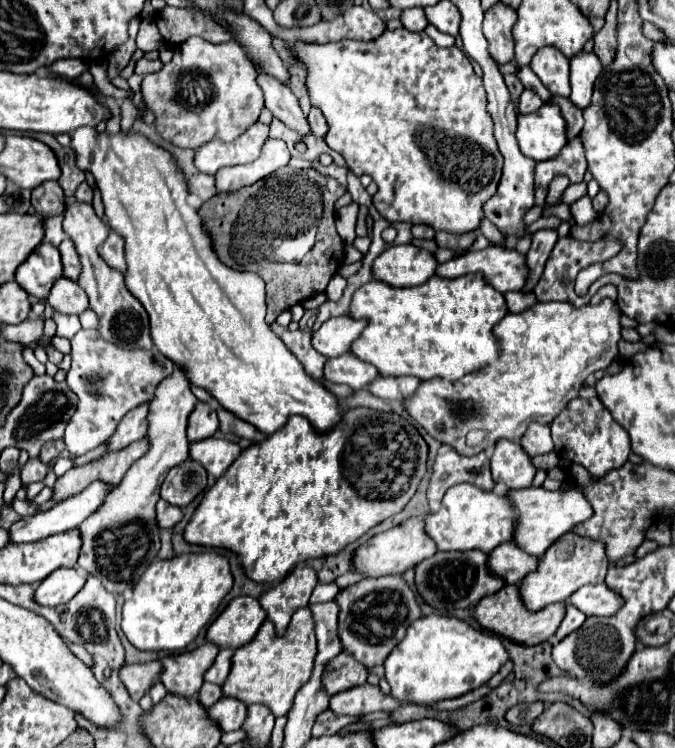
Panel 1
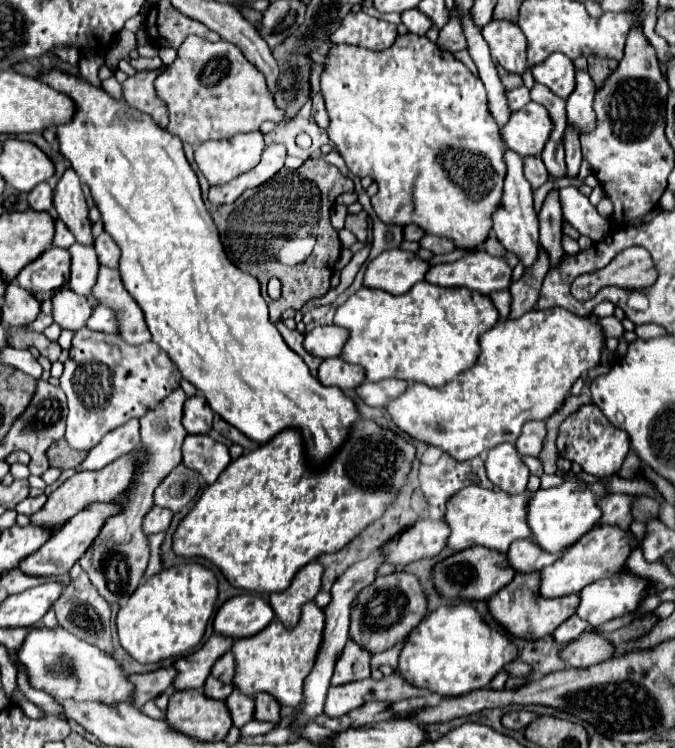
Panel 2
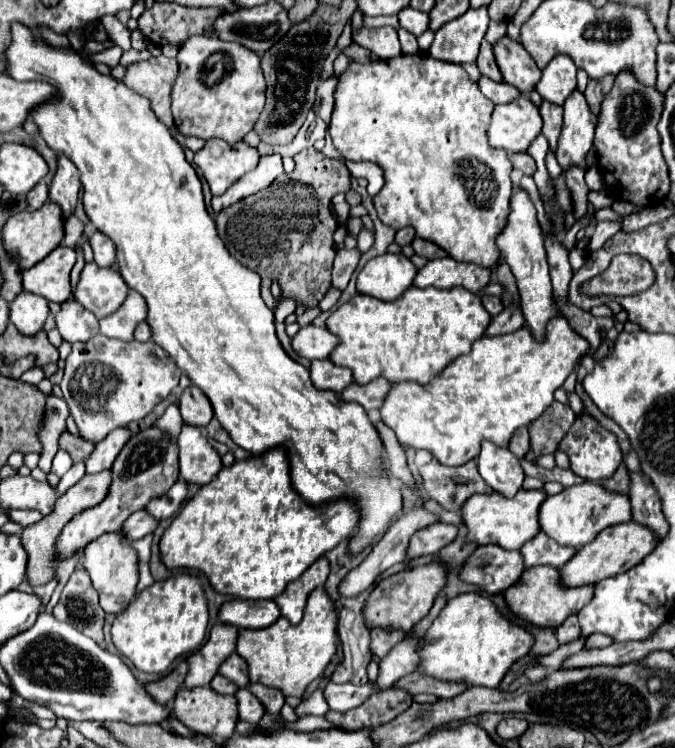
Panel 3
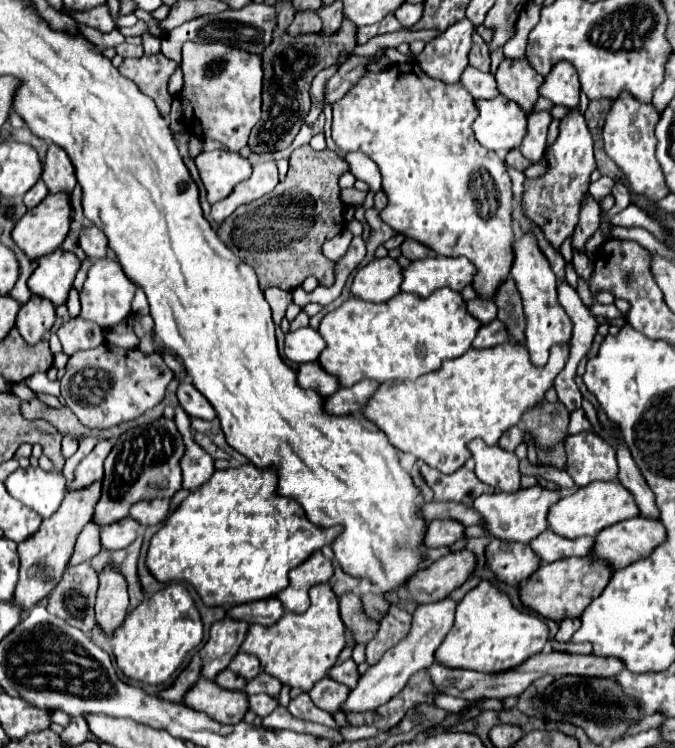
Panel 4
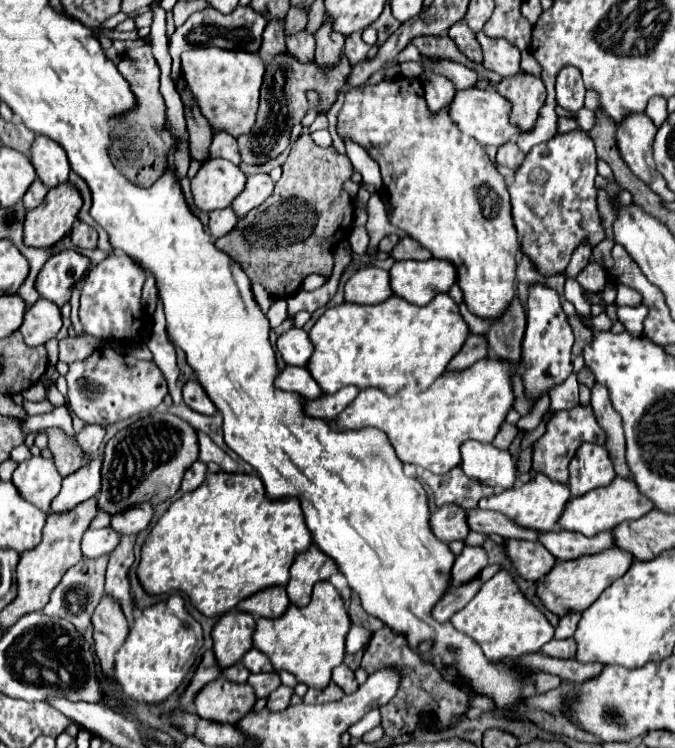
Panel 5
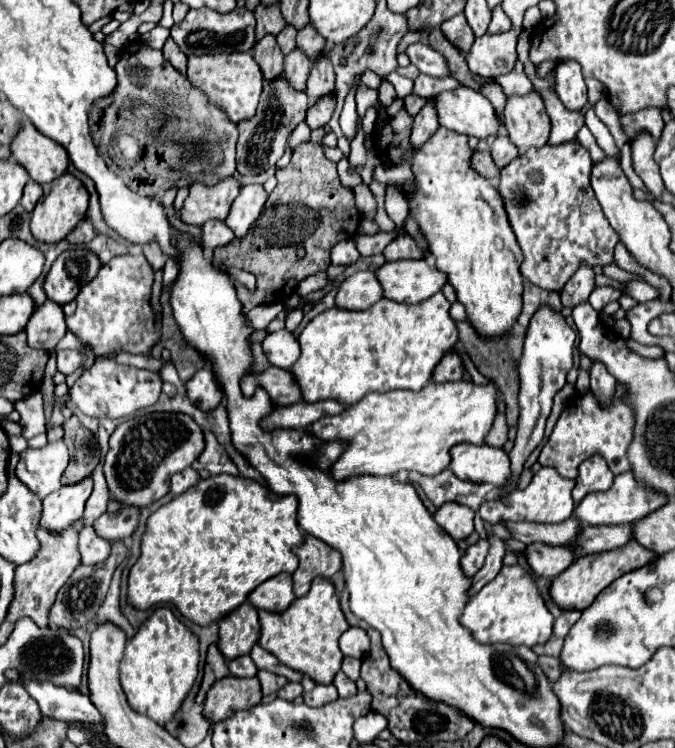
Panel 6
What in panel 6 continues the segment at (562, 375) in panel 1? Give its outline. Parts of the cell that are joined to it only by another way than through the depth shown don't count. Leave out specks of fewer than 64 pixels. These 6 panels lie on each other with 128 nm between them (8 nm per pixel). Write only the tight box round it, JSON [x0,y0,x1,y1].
[310,380,496,482]

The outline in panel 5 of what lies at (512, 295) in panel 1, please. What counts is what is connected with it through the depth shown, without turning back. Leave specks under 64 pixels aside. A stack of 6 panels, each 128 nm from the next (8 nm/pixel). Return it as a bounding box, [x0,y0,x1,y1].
[458,304,492,334]

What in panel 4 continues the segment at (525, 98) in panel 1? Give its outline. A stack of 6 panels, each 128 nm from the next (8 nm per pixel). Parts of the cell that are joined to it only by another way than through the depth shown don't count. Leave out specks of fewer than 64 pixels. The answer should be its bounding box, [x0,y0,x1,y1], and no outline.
[460,66,498,98]

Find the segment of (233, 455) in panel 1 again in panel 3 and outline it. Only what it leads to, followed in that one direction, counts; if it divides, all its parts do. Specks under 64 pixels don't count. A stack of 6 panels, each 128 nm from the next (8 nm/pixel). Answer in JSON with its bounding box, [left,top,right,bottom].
[178,424,222,486]

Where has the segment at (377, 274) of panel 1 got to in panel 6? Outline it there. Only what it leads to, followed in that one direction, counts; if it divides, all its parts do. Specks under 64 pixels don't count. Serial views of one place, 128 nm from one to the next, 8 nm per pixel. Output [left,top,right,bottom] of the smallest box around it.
[336,270,382,310]

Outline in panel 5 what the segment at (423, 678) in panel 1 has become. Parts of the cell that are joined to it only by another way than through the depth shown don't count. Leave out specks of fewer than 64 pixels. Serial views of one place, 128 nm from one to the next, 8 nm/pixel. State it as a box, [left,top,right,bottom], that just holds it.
[450,570,554,660]

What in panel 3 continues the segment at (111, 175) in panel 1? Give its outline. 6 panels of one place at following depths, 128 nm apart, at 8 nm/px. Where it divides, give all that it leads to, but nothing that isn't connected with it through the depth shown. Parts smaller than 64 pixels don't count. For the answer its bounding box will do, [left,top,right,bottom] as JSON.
[4,22,402,554]

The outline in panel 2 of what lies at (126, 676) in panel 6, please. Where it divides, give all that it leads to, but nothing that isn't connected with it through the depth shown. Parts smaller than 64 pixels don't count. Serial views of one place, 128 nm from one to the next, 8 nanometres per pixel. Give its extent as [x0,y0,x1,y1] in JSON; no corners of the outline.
[116,564,218,664]

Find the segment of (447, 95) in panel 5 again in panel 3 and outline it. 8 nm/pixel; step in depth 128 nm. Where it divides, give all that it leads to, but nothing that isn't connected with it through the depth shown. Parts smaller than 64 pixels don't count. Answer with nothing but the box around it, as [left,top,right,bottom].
[426,8,488,64]

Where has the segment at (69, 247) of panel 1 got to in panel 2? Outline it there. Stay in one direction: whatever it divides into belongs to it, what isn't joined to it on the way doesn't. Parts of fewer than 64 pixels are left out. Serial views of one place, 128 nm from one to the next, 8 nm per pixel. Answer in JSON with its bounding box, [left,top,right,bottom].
[68,244,98,306]

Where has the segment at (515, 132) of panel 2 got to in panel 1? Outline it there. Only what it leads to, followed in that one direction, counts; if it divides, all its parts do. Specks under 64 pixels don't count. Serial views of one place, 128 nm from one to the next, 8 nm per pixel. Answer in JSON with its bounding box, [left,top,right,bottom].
[516,104,566,162]

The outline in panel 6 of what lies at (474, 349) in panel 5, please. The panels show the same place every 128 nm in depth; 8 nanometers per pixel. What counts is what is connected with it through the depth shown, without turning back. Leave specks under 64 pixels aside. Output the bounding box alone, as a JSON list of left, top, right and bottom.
[432,352,464,382]

